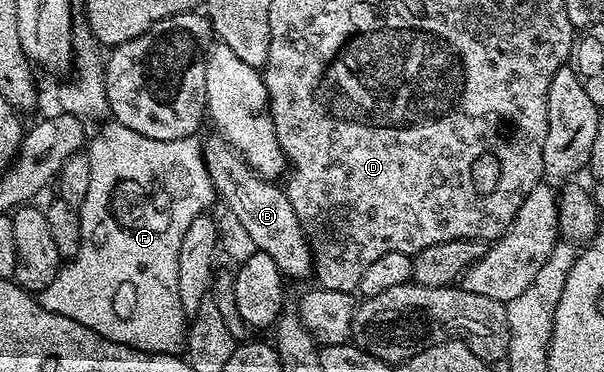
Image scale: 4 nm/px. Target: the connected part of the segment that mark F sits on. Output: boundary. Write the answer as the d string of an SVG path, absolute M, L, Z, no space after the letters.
M108 122L97 133L92 133L87 144L87 155L91 162L91 186L87 189L87 198L81 203L81 248L76 256L72 257L57 273L55 282L47 286L39 299L41 304L49 312L61 314L63 318L69 318L87 326L87 330L95 330L103 338L111 342L119 342L123 346L137 348L140 352L168 352L177 354L182 351L187 331L187 313L183 310L183 302L179 302L179 246L183 242L183 234L187 234L187 226L195 222L197 216L206 215L208 206L215 200L211 174L205 165L205 153L203 144L197 136L188 136L178 140L156 140L147 138L143 134L135 134L135 130L127 130L127 126L116 122Z

